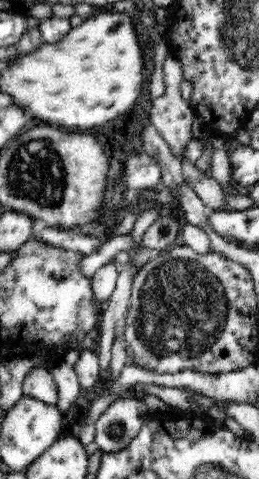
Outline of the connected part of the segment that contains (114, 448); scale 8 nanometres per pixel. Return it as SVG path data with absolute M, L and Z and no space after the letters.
M123 399L108 404L94 422L94 443L100 451L116 453L125 450L146 421L142 400Z

